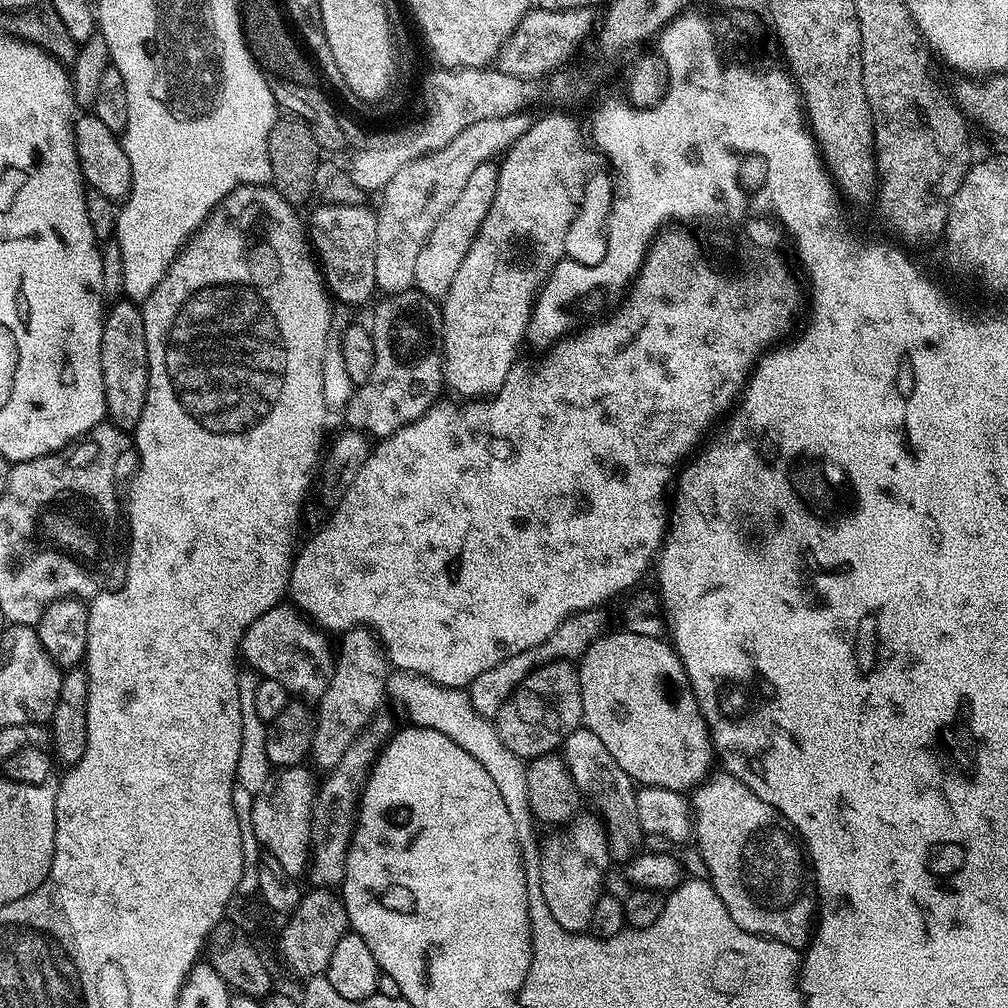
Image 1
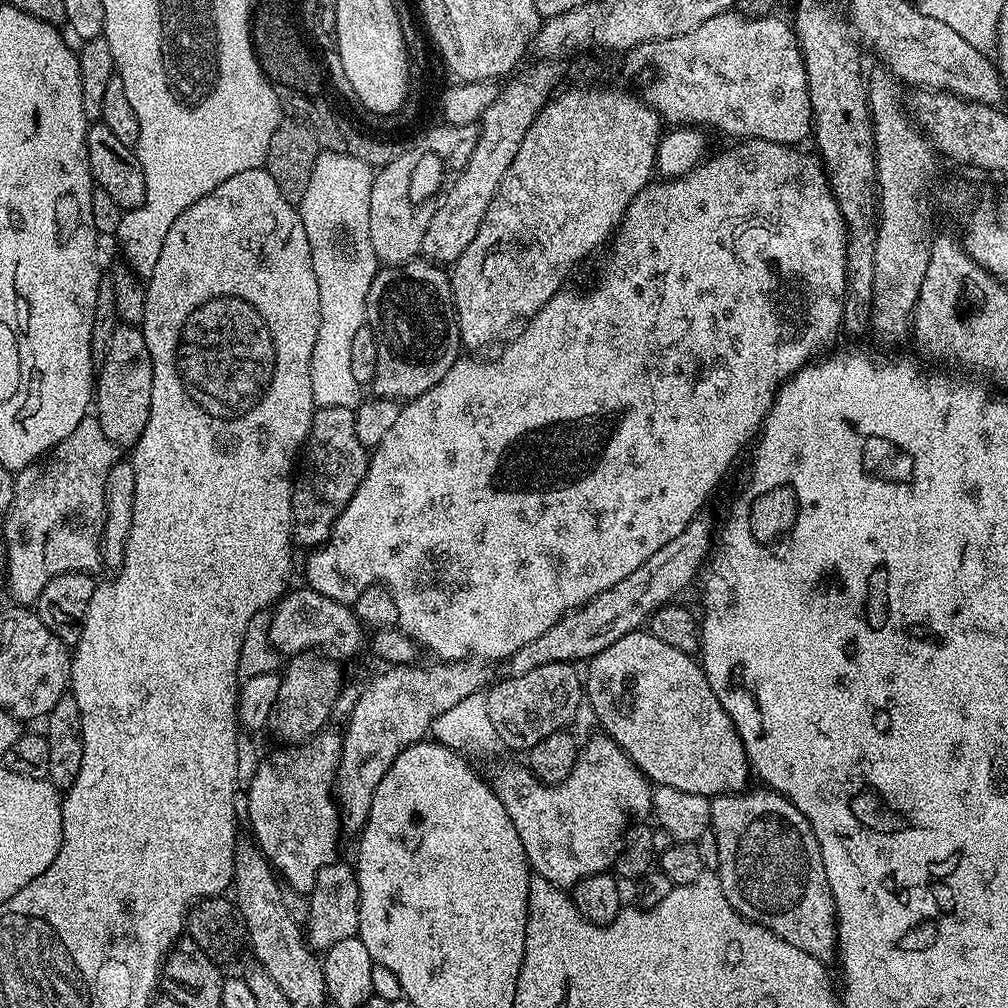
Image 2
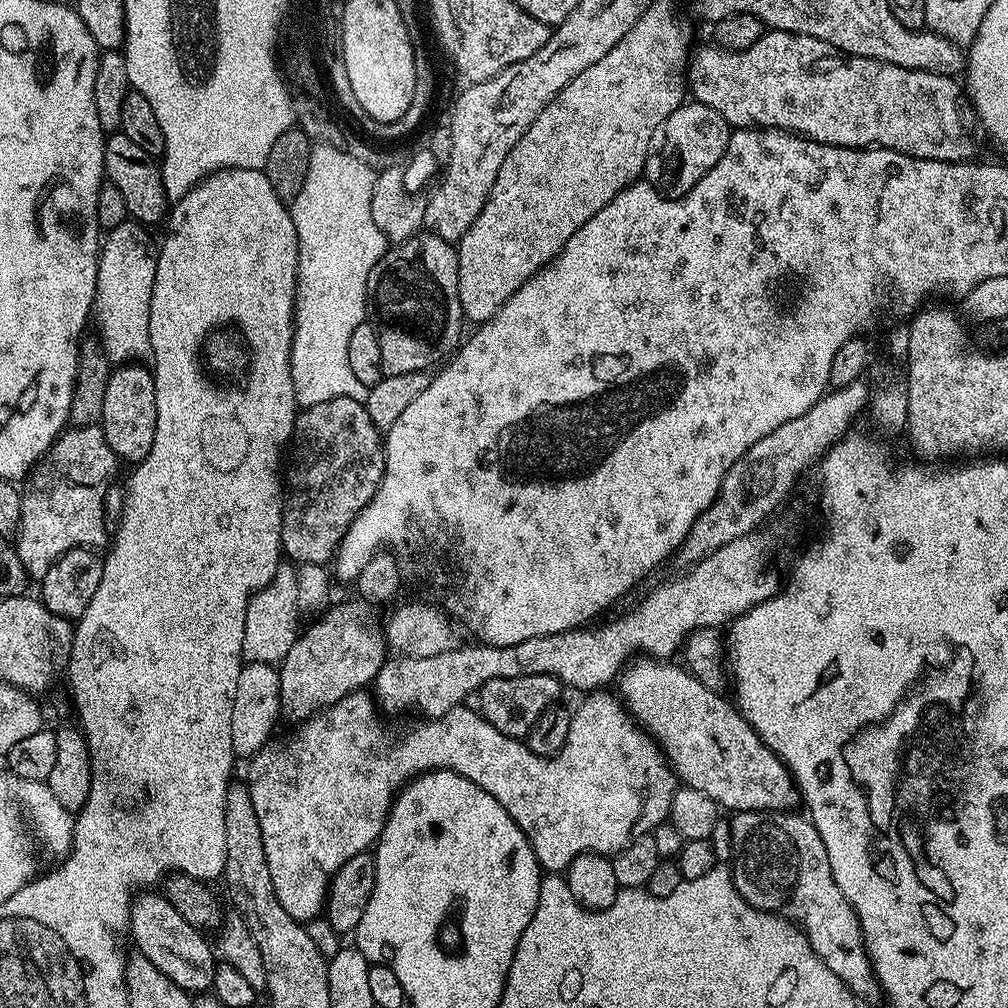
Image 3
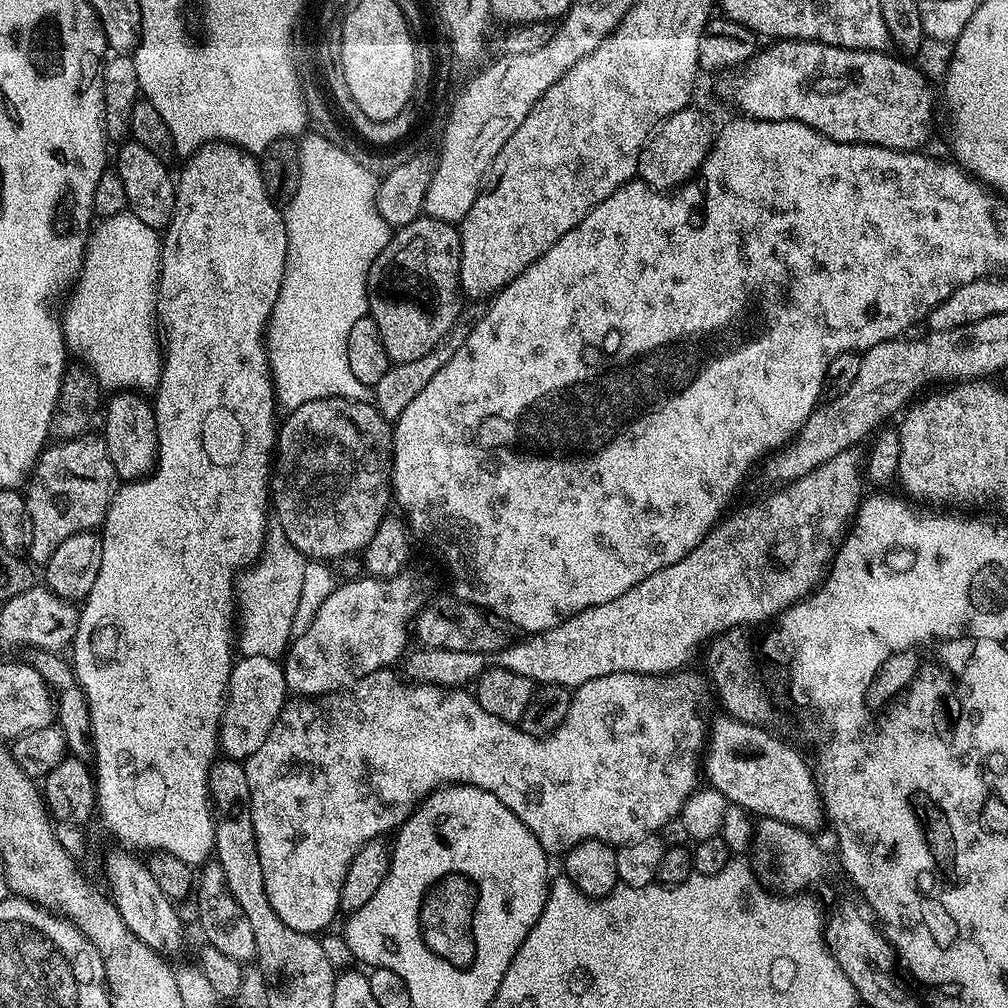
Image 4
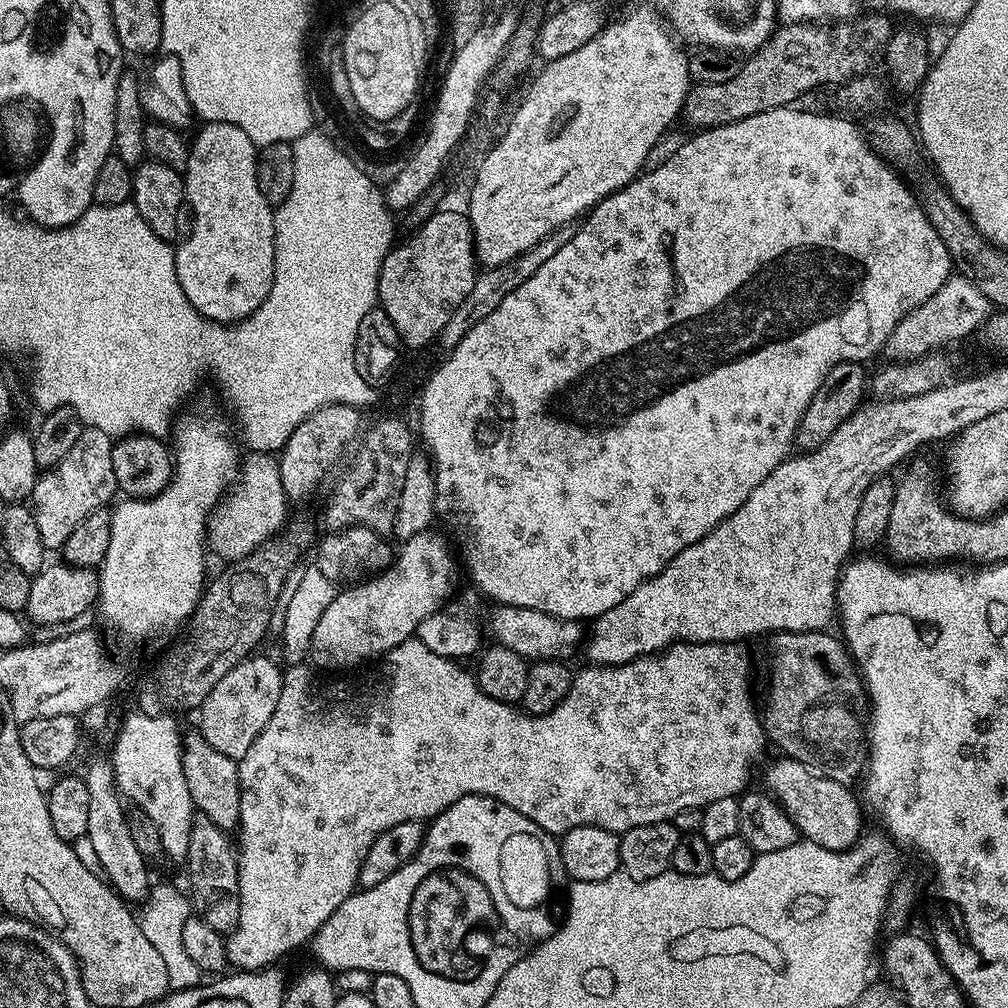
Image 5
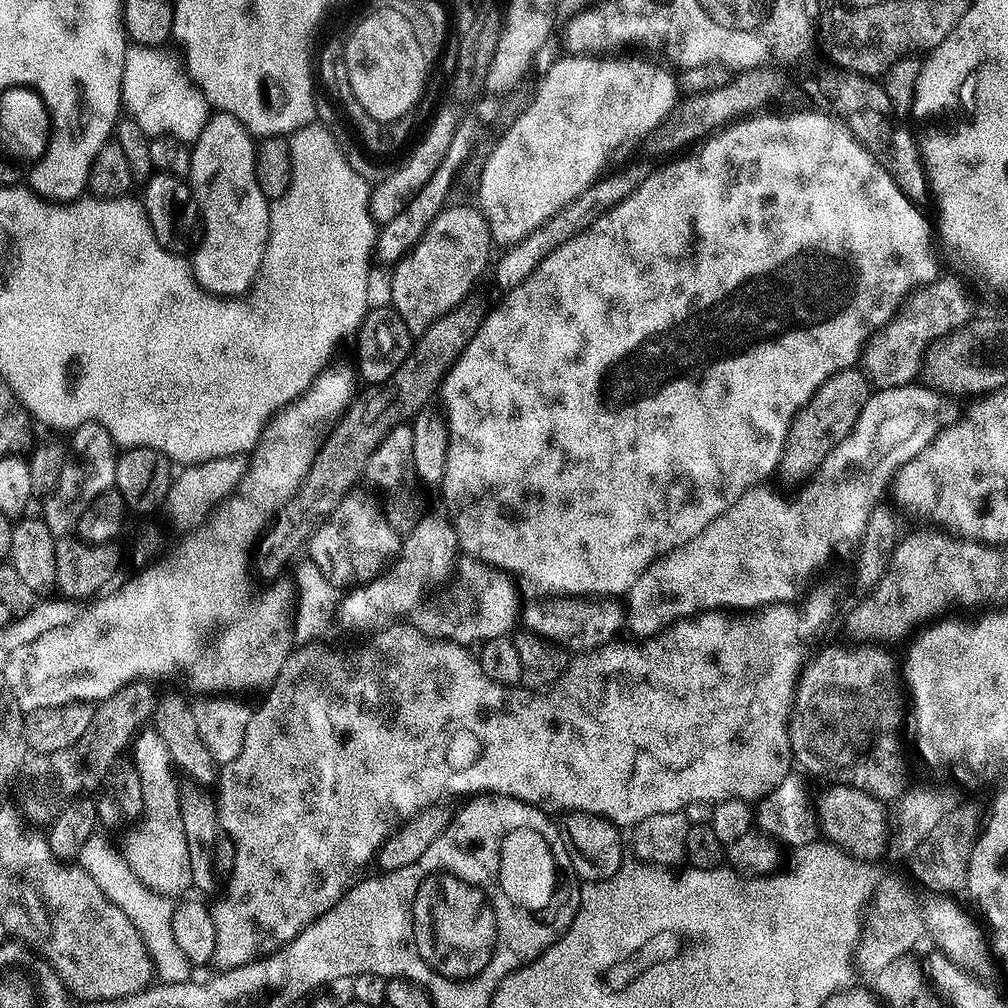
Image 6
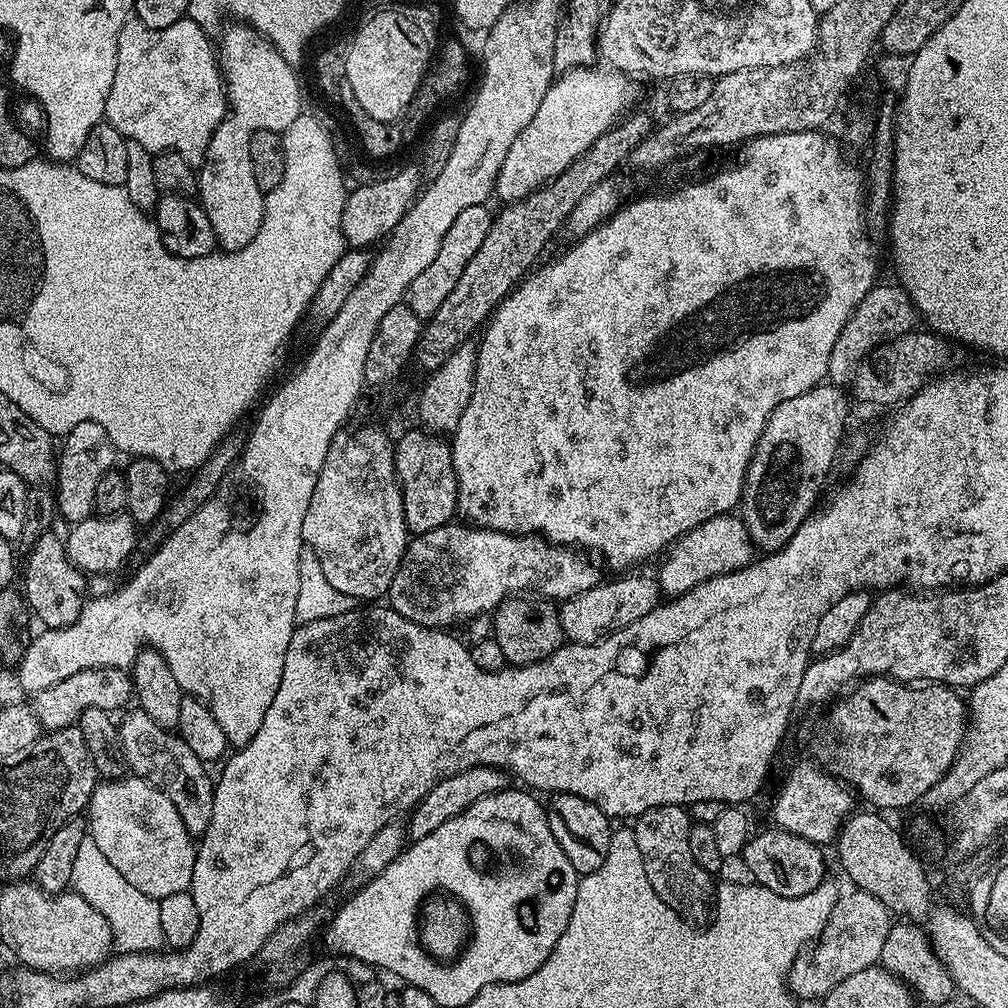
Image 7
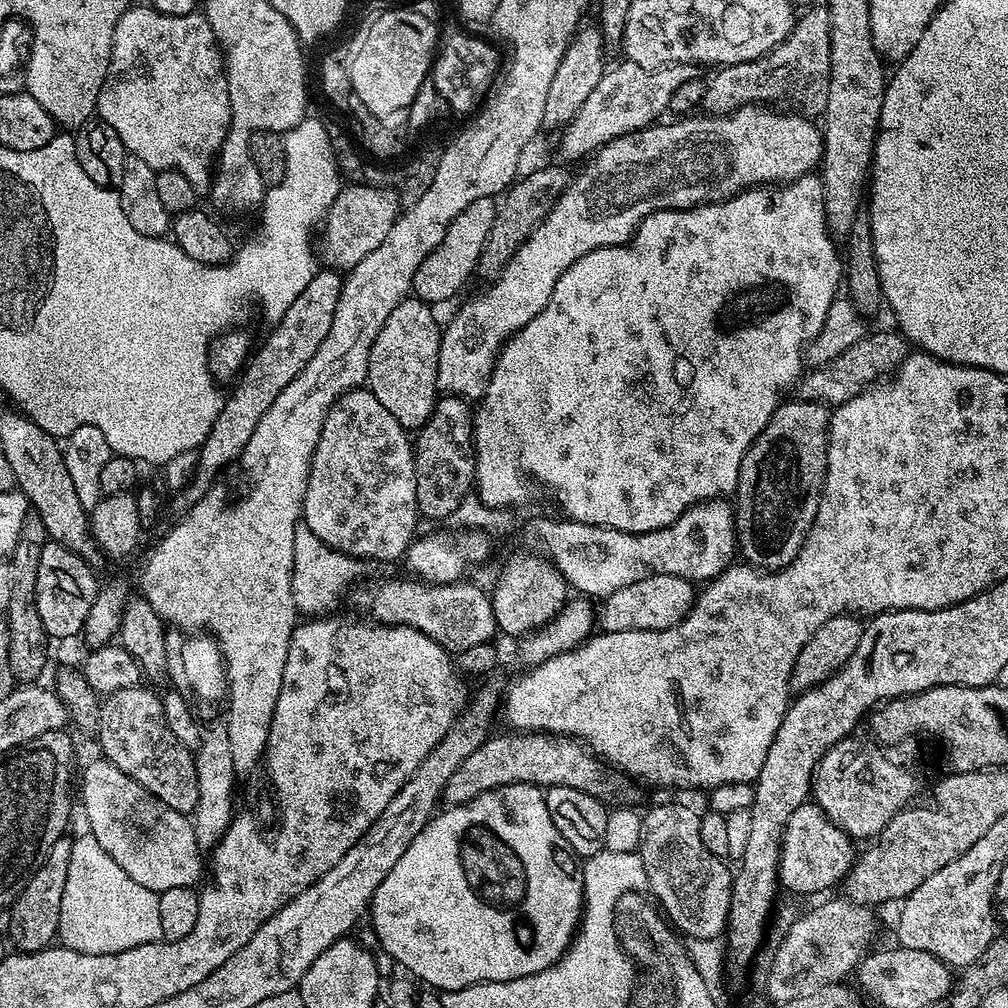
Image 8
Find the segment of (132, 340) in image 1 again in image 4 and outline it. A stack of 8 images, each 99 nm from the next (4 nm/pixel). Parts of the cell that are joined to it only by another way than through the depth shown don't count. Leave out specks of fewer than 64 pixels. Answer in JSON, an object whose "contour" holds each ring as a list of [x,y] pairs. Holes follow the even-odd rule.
{"contour":[[[123,391],[113,395],[109,404],[107,401],[104,415],[104,432],[102,438],[106,442],[107,454],[114,465],[117,477],[124,482],[135,482],[144,479],[155,471],[159,456],[157,446],[157,424],[155,409],[142,399],[139,393]]]}

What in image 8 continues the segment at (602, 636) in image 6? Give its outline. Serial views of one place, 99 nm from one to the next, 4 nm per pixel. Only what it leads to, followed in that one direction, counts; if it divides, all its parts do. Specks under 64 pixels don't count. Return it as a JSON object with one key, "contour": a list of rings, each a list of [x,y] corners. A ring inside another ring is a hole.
{"contour":[[[654,574],[650,578],[642,578],[630,586],[622,586],[622,590],[614,590],[603,597],[604,605],[598,608],[598,624],[605,633],[617,632],[657,632],[674,626],[694,607],[697,589],[692,589],[693,581],[686,576],[670,574]]]}

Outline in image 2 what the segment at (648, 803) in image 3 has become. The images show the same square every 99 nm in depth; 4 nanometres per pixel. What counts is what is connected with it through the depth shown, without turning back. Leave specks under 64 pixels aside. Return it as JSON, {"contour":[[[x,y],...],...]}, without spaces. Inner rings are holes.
{"contour":[[[322,730],[318,735],[309,738],[305,744],[280,746],[277,752],[270,753],[268,757],[265,755],[259,761],[253,780],[246,785],[249,798],[249,814],[246,820],[248,824],[252,823],[251,835],[256,845],[282,877],[283,883],[301,894],[311,892],[318,870],[337,859],[336,839],[342,836],[340,810],[334,799],[342,736],[339,731],[328,731]],[[603,734],[590,737],[585,744],[583,741],[576,765],[560,784],[544,784],[527,766],[516,764],[498,769],[490,783],[522,838],[529,869],[565,890],[582,878],[609,871],[620,853],[628,819],[640,822],[652,811],[653,785],[648,777]]]}

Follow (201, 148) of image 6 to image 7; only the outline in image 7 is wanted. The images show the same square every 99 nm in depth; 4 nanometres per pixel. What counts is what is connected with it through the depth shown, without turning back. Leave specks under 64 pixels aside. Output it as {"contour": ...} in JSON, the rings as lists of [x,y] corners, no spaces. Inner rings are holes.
{"contour":[[[232,22],[228,29],[223,29],[224,38],[218,42],[218,59],[222,65],[222,75],[228,93],[228,103],[230,105],[230,115],[221,122],[215,134],[210,138],[210,146],[204,155],[204,163],[198,168],[198,203],[203,208],[206,218],[210,218],[210,226],[214,226],[214,234],[216,235],[216,243],[225,252],[242,250],[242,246],[246,246],[249,242],[254,242],[254,234],[258,234],[258,226],[262,226],[262,218],[264,217],[264,198],[265,193],[261,192],[258,182],[254,182],[254,165],[250,163],[250,138],[252,134],[259,128],[274,128],[277,130],[286,129],[296,118],[300,116],[299,106],[297,105],[296,84],[301,77],[295,72],[293,65],[286,58],[282,58],[282,54],[273,46],[271,40],[267,40],[265,36],[260,35],[255,27],[251,24],[243,22]]]}

